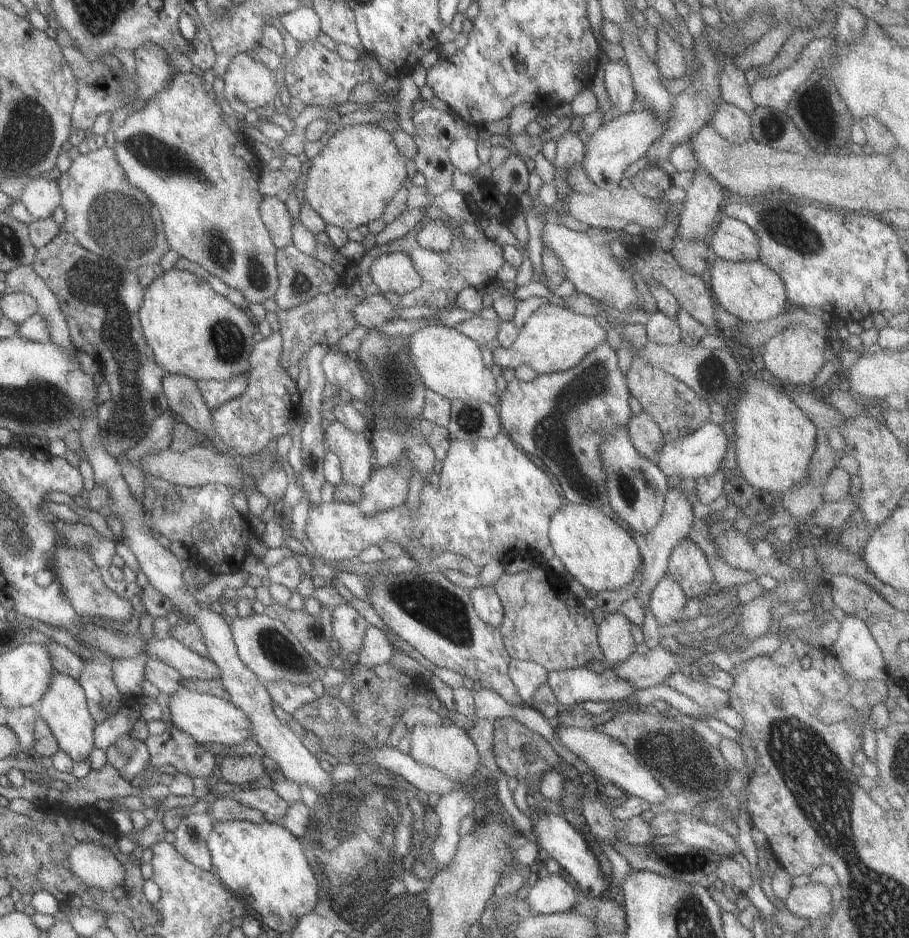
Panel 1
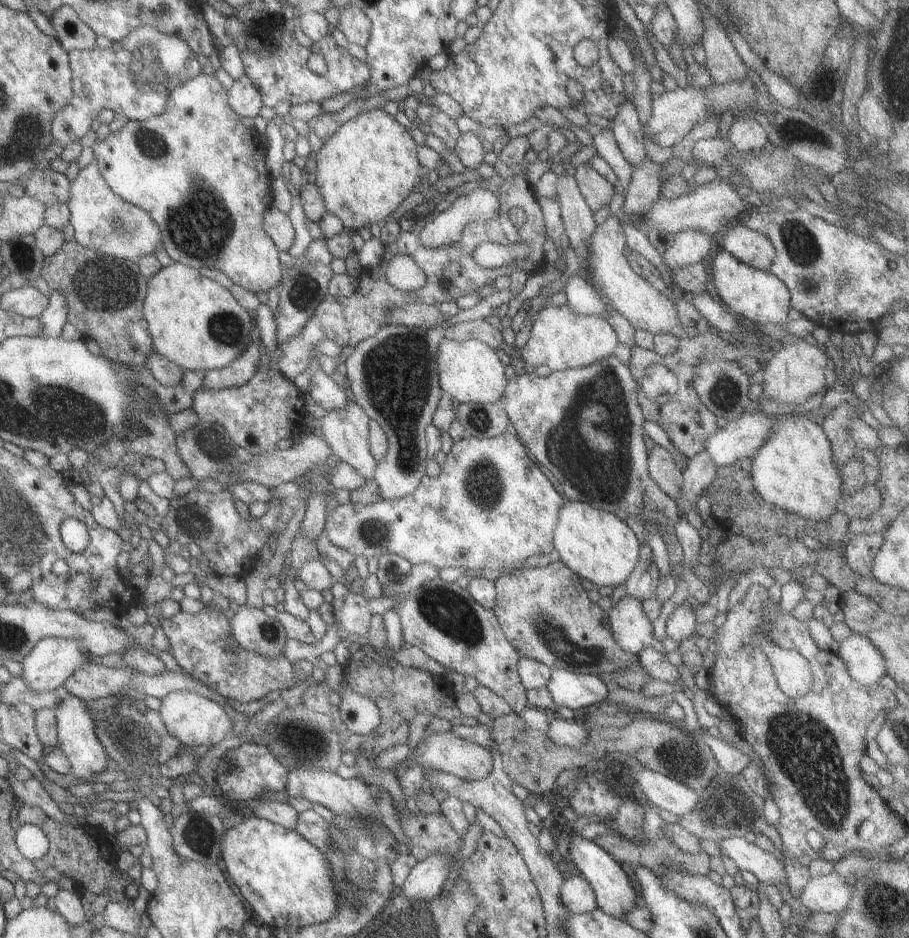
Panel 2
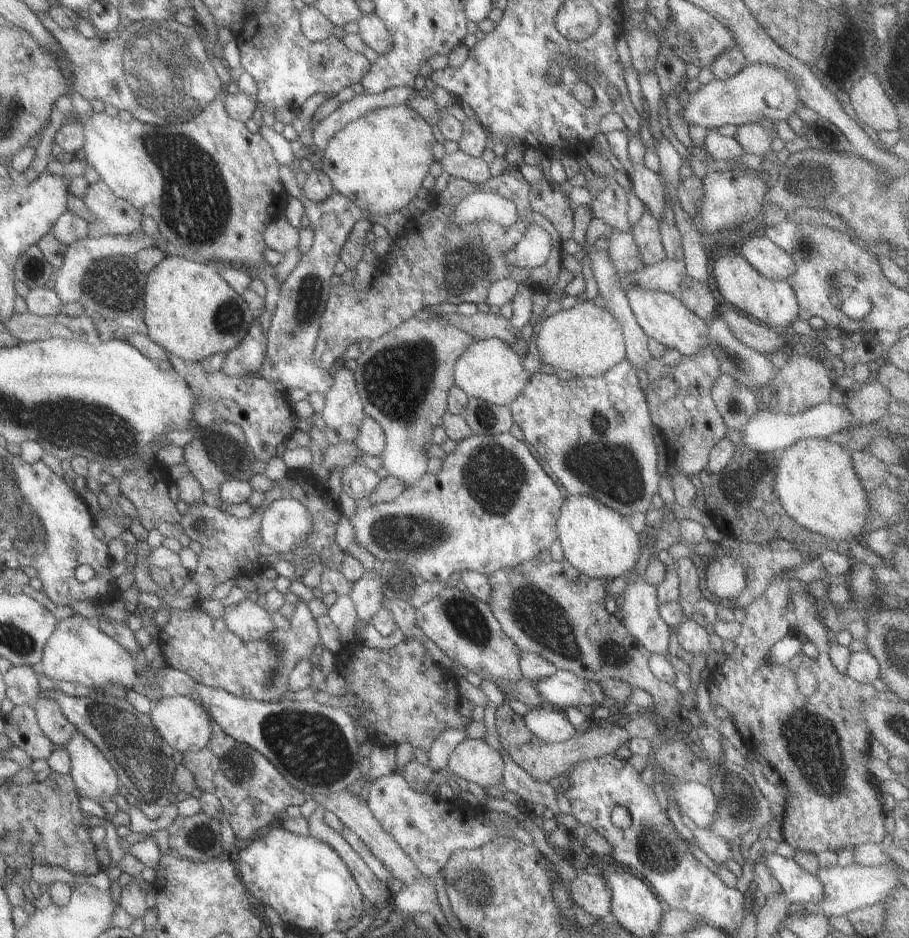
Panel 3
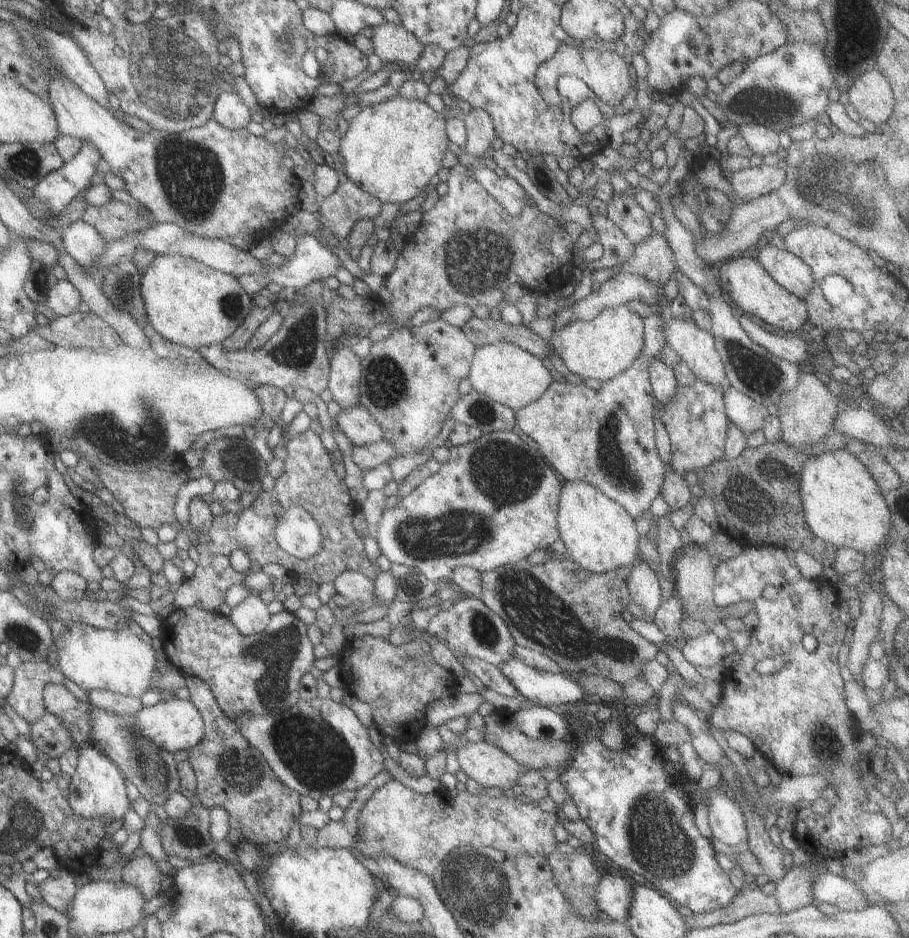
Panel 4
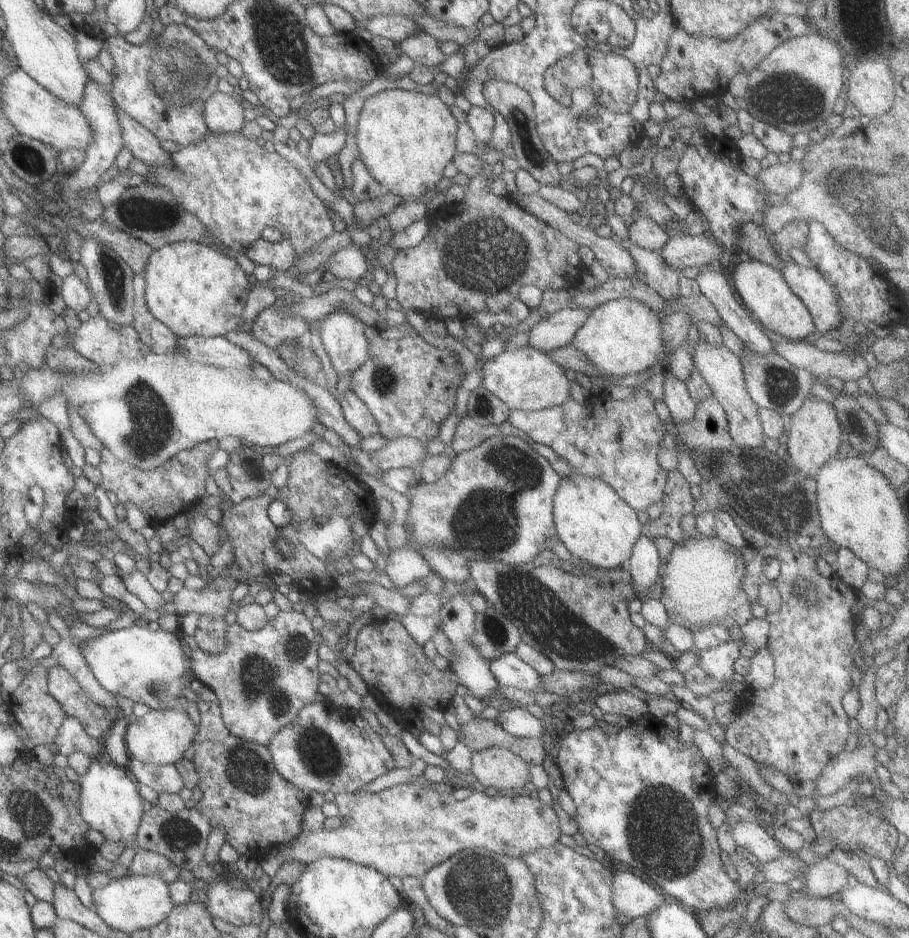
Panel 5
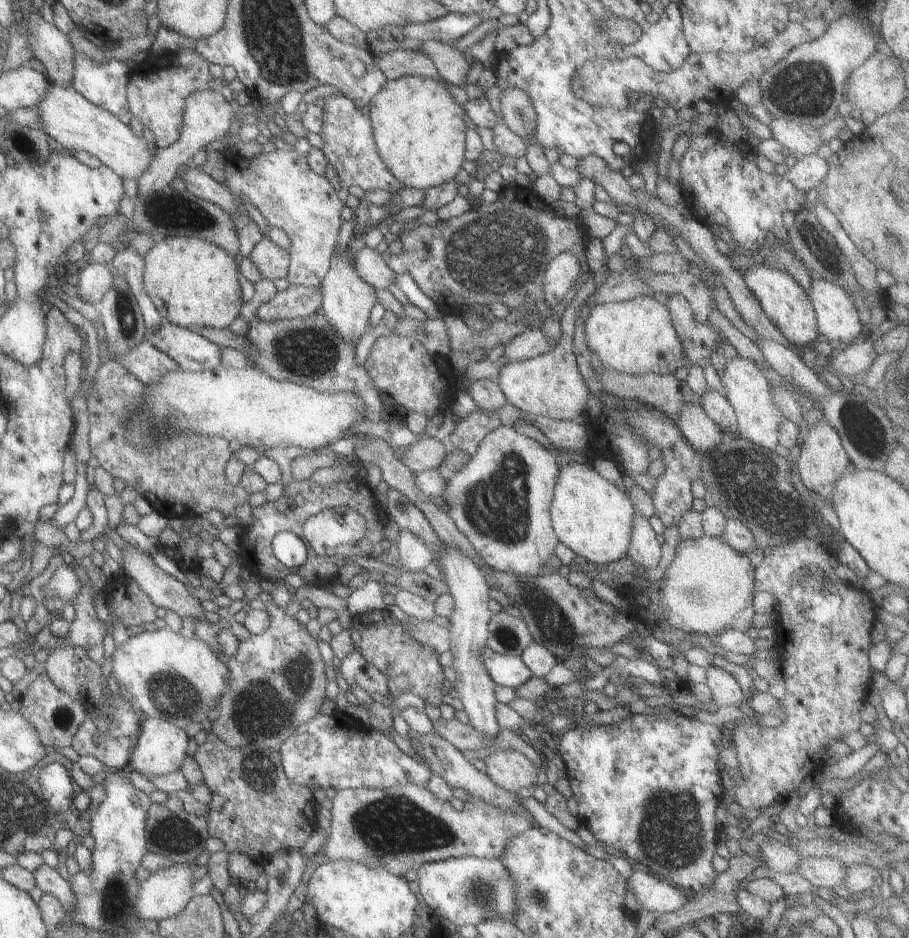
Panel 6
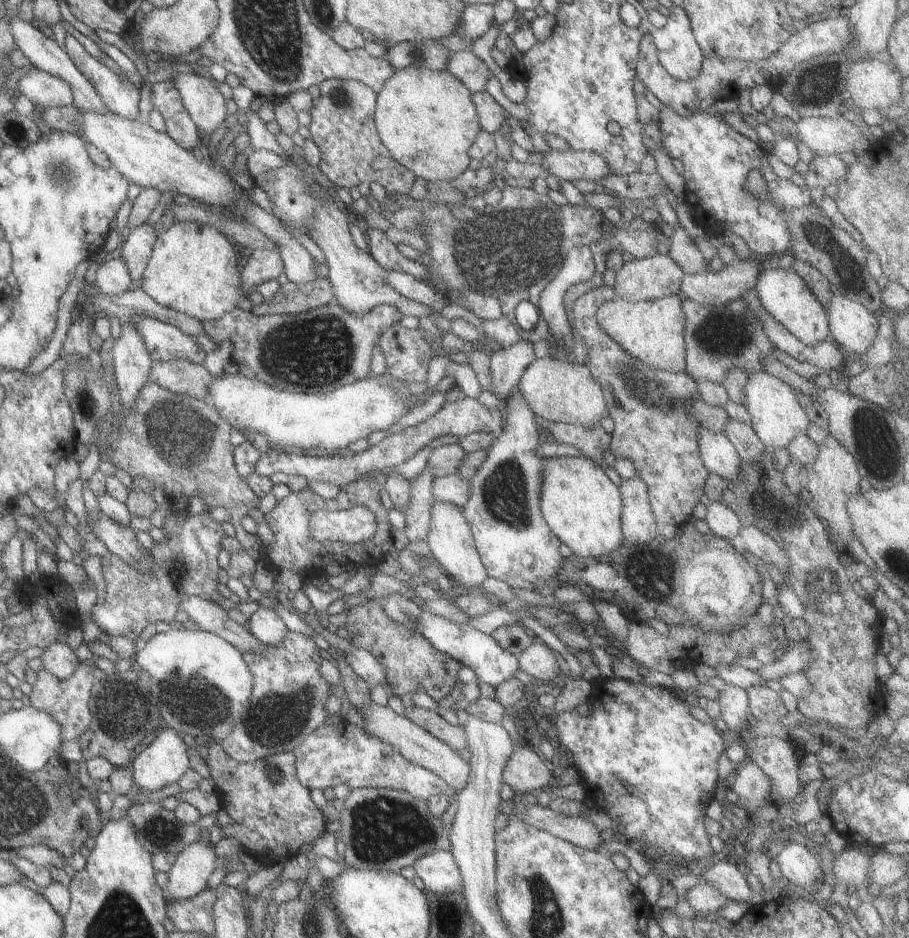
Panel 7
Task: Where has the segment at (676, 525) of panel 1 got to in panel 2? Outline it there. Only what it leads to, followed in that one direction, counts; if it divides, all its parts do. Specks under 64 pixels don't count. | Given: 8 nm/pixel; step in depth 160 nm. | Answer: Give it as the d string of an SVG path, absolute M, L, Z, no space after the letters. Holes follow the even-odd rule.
M703 450L699 451L697 454L695 454L695 456L693 456L693 458L690 458L686 462L686 467L682 470L681 473L682 481L680 482L679 492L677 495L674 495L674 498L672 499L676 504L677 514L679 514L678 510L683 510L684 512L682 515L679 515L679 518L685 518L686 513L691 508L692 503L695 502L700 492L704 488L707 488L709 484L711 484L711 481L715 478L715 475L716 475L716 466L711 462L711 459L708 457L708 454Z

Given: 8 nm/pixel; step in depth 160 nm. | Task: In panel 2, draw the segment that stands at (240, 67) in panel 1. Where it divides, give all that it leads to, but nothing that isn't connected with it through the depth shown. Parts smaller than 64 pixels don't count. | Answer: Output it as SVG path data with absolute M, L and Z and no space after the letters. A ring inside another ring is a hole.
M244 74L240 78L236 78L226 91L229 108L238 117L253 118L257 115L259 108L262 106L260 93Z

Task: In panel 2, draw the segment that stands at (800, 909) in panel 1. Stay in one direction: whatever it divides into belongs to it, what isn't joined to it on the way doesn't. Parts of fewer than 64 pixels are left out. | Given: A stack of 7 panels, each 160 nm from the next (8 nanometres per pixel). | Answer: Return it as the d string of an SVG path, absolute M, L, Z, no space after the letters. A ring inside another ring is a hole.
M834 871L809 878L799 893L799 902L811 913L843 911L852 897L852 886Z

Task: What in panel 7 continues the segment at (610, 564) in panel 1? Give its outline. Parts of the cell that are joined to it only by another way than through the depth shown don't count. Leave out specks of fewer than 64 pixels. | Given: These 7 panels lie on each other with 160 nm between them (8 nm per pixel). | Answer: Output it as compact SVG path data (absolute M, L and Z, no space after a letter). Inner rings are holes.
M583 455L543 459L543 482L539 492L541 517L572 555L596 560L615 551L623 543L621 506L619 488L590 459Z

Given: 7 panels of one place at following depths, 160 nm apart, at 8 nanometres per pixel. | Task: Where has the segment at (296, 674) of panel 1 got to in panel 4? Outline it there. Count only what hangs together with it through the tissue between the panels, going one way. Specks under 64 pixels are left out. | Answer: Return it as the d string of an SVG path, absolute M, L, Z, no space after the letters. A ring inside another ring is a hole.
M248 595L237 606L230 608L227 620L242 635L250 635L261 632L268 625L270 614L267 605L259 597Z

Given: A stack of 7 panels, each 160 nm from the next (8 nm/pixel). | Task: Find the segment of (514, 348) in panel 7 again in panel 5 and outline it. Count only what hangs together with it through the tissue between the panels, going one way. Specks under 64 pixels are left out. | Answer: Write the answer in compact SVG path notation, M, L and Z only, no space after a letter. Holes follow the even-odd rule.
M565 307L536 323L527 323L527 347L548 353L569 345L575 331L584 323L589 310Z

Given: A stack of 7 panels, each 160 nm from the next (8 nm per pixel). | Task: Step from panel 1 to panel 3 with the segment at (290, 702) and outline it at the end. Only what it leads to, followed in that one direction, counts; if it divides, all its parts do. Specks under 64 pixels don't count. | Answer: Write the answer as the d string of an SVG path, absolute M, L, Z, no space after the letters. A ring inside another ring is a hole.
M302 600L294 608L295 611L291 619L288 620L289 626L287 628L275 628L273 632L252 641L242 641L237 638L237 636L227 630L221 617L211 618L211 616L203 613L198 606L187 610L171 609L168 612L167 622L158 630L156 642L164 664L183 671L194 681L244 699L272 703L287 696L286 680L291 669L301 659L309 657L315 644L320 642L315 619L311 616L306 602Z

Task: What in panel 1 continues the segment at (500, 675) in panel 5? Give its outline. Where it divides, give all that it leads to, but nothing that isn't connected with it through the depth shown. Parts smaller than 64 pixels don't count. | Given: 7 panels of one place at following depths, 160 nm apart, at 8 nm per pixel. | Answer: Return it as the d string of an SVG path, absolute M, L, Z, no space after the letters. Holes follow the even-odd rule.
M606 666L601 674L585 667L548 671L545 683L551 688L556 702L562 708L585 701L623 702L634 693L630 683L617 678L610 666Z

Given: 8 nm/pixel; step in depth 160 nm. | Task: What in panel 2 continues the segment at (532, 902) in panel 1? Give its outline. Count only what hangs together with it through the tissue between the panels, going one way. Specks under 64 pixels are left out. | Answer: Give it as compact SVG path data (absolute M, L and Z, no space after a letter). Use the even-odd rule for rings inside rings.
M572 875L560 884L558 897L569 913L586 913L597 907L592 888L579 875Z

